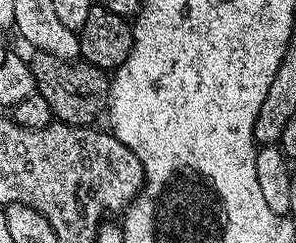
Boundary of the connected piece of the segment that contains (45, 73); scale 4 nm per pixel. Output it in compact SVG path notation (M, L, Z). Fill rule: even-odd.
M35 52L32 57L29 63L35 91L45 98L45 102L49 102L51 115L58 123L91 126L99 115L104 115L109 95L109 76L104 69L86 62L72 63L70 60L53 58L53 54L44 52Z

